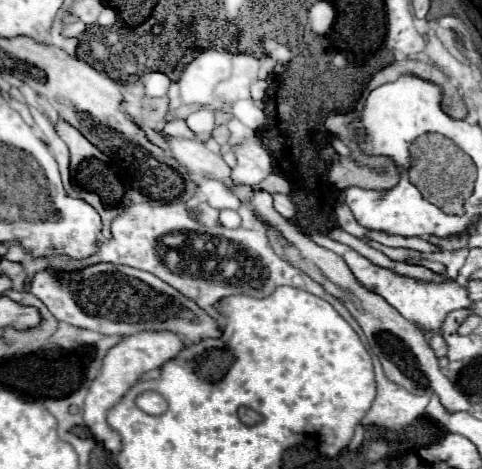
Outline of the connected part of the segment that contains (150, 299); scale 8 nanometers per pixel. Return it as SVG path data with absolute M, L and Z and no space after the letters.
M94 264L62 276L40 272L34 276L30 292L36 294L60 322L100 334L132 336L144 330L168 330L184 336L192 344L204 340L204 336L220 336L220 322L206 314L194 300L186 298L158 276L130 266Z

